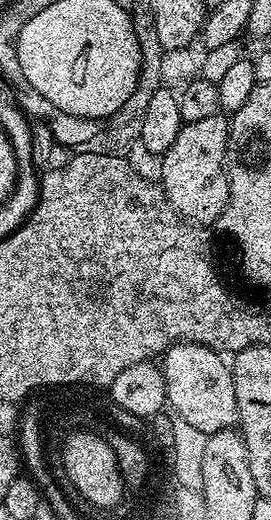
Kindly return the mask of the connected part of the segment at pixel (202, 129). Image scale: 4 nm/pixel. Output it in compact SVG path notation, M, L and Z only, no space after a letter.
M220 114L184 123L178 138L174 138L174 146L159 161L158 180L166 198L176 212L197 226L215 225L228 201L228 126L229 121Z

